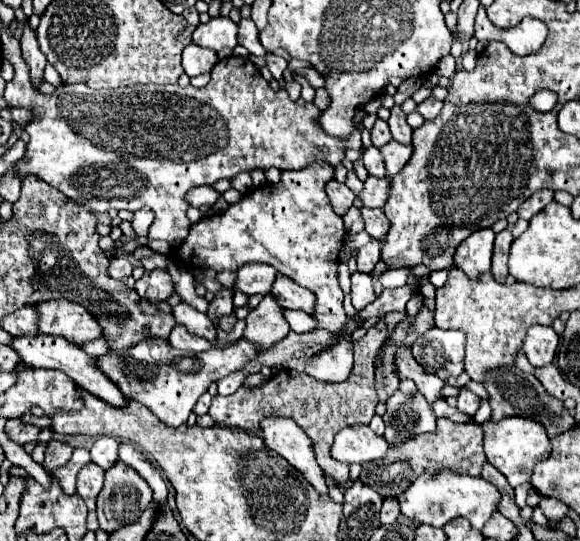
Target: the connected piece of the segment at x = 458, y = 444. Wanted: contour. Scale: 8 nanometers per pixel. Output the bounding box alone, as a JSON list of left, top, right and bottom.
[359,419,485,497]

